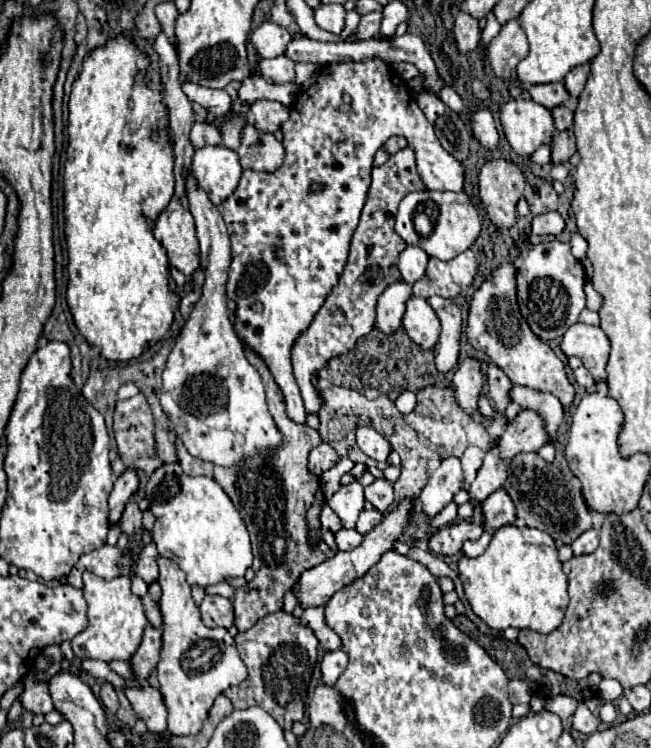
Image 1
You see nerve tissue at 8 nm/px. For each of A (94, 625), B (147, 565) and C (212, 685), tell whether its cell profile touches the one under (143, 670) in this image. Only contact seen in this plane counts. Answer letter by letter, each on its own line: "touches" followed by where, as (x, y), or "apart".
A: touches (139, 644)
B: apart
C: touches (160, 649)

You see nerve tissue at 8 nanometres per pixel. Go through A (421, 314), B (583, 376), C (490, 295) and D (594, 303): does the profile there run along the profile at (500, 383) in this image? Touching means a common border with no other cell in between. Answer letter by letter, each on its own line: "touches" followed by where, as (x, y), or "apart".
A: apart
B: apart
C: touches (503, 372)
D: apart

